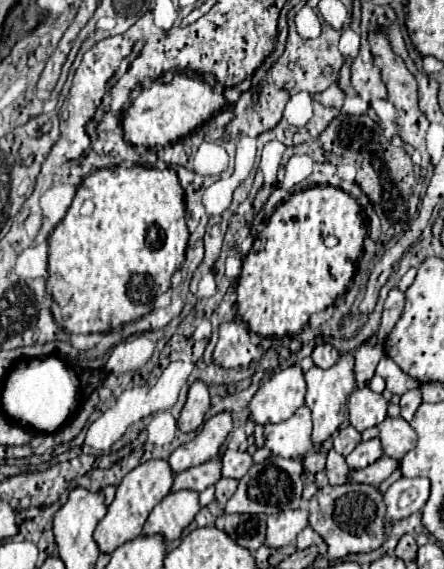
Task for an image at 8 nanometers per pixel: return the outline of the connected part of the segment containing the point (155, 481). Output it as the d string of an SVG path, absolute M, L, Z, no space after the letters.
M162 459L142 463L122 479L122 483L116 489L116 499L112 501L112 505L108 507L108 513L104 515L104 519L98 523L94 531L94 541L100 553L114 553L120 545L136 539L142 533L142 527L150 511L170 493L172 479L174 479L174 473L170 471L168 463Z

